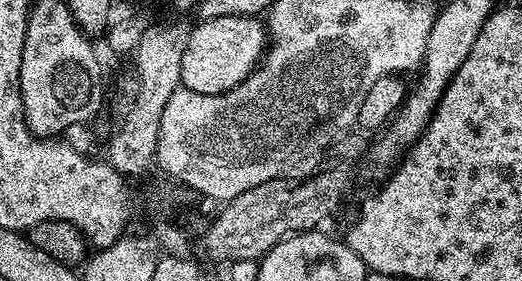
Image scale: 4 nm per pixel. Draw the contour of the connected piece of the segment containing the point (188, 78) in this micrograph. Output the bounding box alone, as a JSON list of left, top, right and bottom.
[182,17,268,95]

